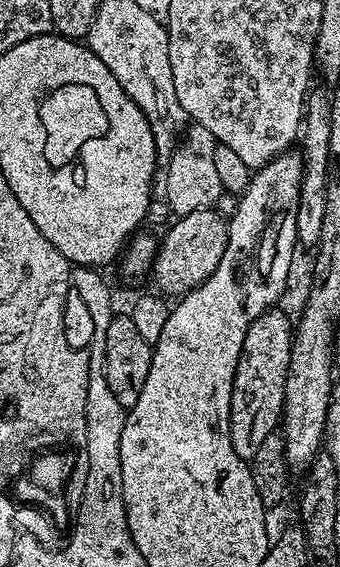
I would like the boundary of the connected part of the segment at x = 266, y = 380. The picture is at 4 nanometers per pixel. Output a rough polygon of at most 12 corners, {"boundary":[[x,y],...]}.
{"boundary":[[265,310],[243,336],[233,441],[252,460],[278,429],[291,318]]}

